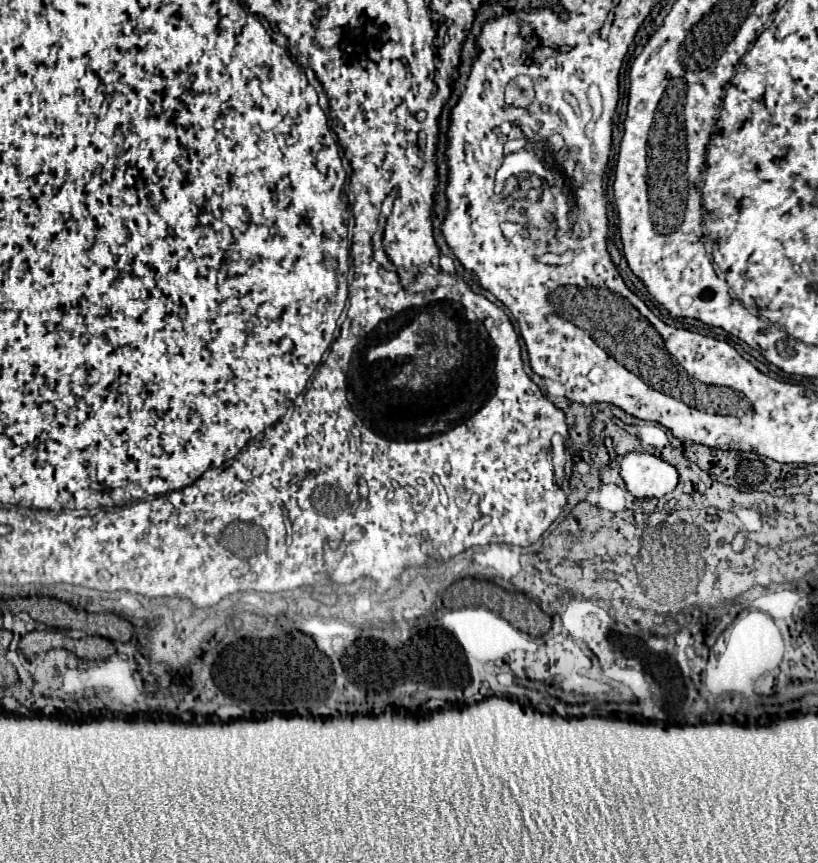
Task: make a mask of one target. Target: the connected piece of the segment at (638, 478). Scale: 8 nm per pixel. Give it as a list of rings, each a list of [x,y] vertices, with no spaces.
[[[626,454],[620,464],[620,476],[626,490],[638,500],[660,498],[678,484],[676,468],[652,454]]]

